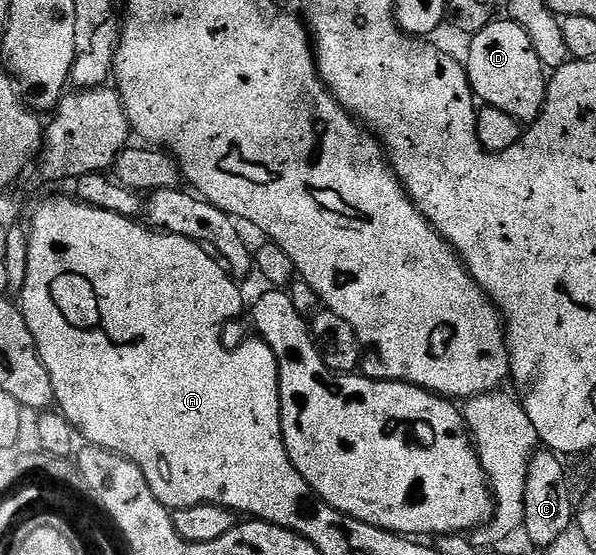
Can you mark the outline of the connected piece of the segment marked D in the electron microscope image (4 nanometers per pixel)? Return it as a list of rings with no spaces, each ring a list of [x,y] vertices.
[[[509,18],[491,19],[484,30],[469,37],[470,49],[464,55],[464,67],[470,79],[470,89],[485,107],[504,110],[519,122],[538,119],[546,101],[547,69],[543,68],[532,42],[516,21]]]

